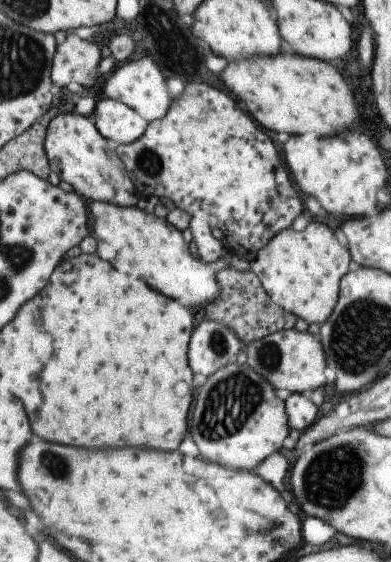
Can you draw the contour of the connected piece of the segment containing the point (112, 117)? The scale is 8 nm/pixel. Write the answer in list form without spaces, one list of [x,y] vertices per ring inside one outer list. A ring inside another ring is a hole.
[[[98,95],[91,118],[111,143],[126,145],[139,140],[148,130],[149,122],[124,102]]]

